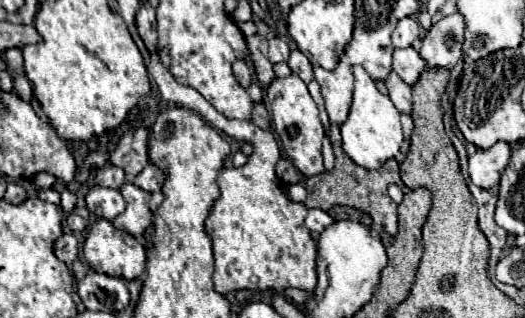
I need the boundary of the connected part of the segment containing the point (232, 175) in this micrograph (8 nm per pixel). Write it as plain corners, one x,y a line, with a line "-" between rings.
151,57
147,69
165,101
193,109
211,127
235,140
253,145
253,155
243,167
221,169
217,177
221,197
213,203
205,221
205,229
213,241
215,291
223,295
239,289
273,289
281,293
287,287
297,287
303,291
313,291
317,287
317,243
313,241
311,231
303,223
307,217
307,207
287,197
286,188
283,183
281,185
281,180
276,175
275,169
281,157
281,149
273,133
257,127
251,121
225,119
195,89
177,83
175,77
157,61
157,57

